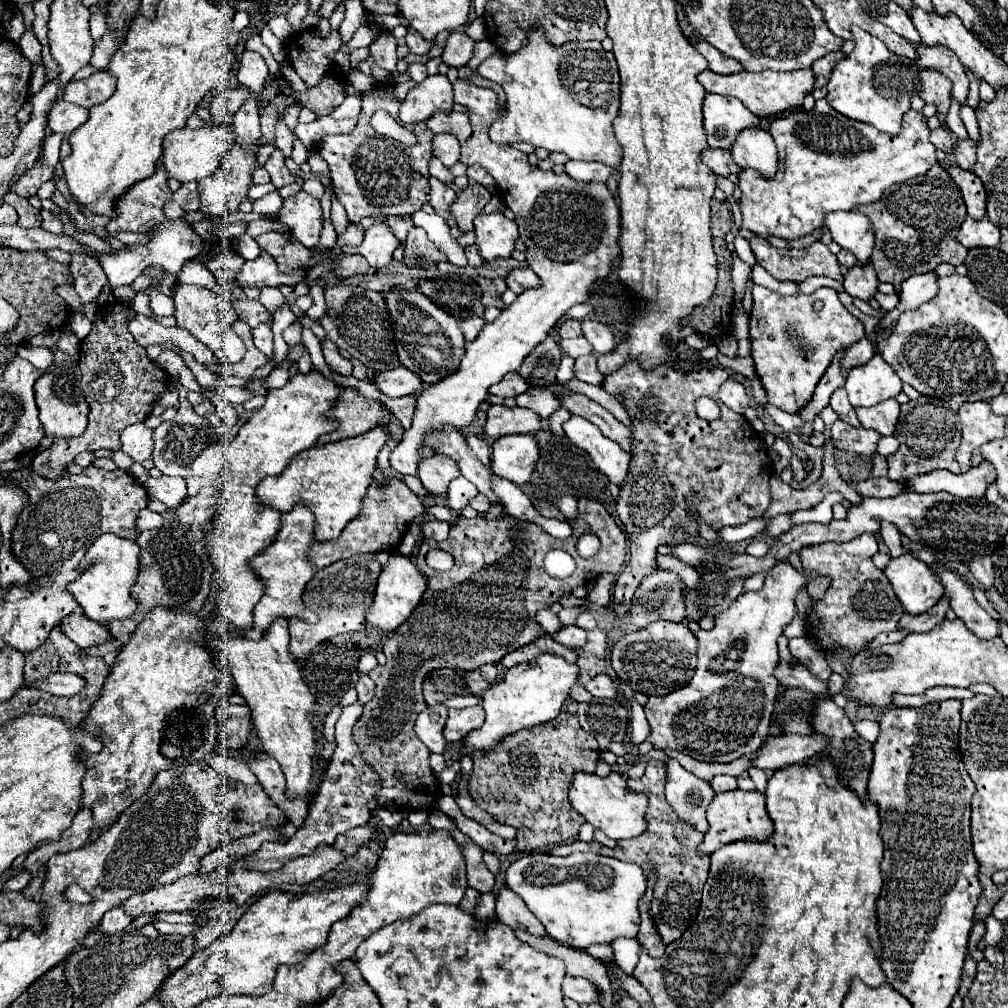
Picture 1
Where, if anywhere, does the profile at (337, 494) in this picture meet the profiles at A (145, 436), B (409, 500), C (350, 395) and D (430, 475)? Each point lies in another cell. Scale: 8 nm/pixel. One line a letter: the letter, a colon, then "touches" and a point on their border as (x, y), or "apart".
A: apart
B: touches (351, 519)
C: touches (361, 434)
D: apart

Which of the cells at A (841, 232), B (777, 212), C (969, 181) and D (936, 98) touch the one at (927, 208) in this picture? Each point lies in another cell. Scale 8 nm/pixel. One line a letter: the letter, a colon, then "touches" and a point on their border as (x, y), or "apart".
A: touches (873, 230)
B: touches (894, 184)
C: touches (959, 190)
D: apart

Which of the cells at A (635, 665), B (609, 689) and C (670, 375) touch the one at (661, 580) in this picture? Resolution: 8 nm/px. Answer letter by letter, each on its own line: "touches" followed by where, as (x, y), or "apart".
A: touches (662, 619)
B: apart
C: touches (642, 579)

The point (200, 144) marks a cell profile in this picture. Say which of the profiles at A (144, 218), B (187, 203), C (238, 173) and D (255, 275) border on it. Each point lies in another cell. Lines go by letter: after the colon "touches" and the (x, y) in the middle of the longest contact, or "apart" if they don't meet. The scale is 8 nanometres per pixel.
A: touches (164, 167)
B: touches (189, 180)
C: touches (218, 164)
D: apart

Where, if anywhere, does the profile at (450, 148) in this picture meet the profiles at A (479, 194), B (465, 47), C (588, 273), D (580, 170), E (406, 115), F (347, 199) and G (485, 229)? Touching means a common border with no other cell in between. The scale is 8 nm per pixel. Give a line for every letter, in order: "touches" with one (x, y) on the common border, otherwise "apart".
A: apart
B: apart
C: touches (460, 152)
D: apart
E: apart
F: touches (431, 145)
G: apart

